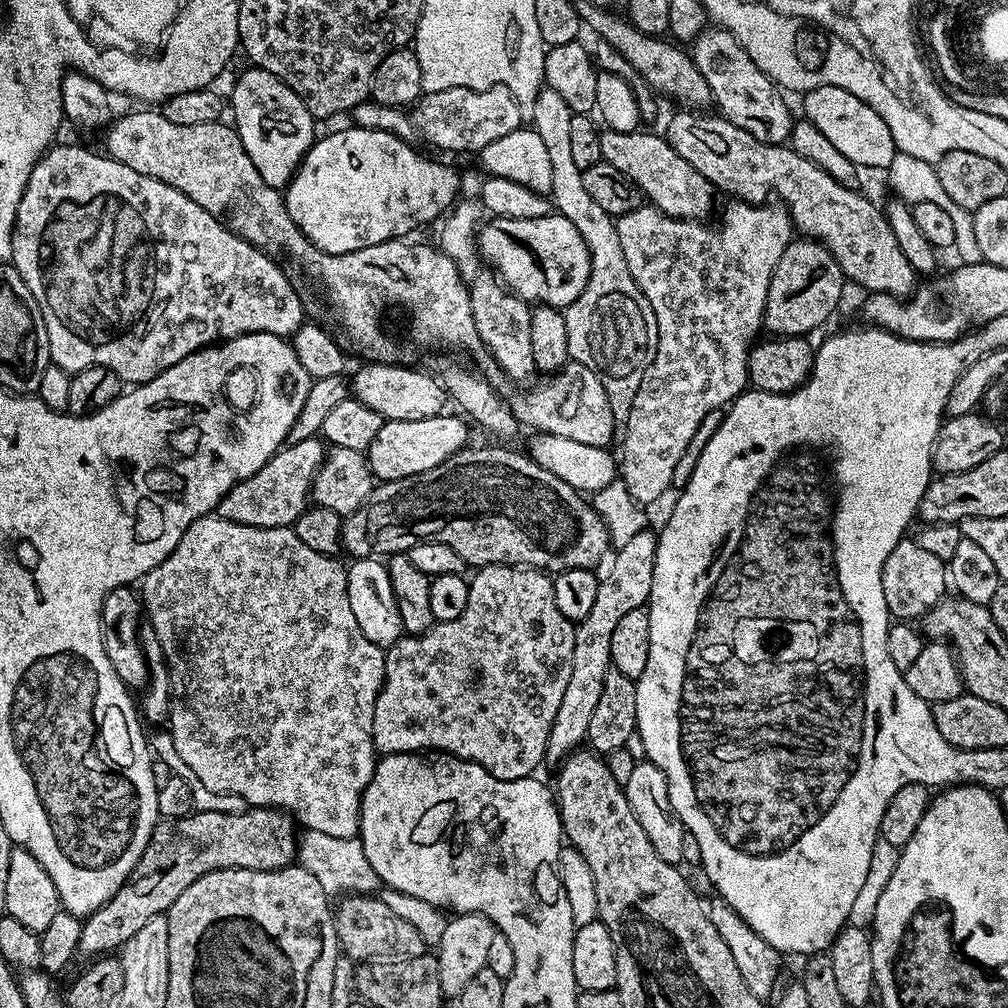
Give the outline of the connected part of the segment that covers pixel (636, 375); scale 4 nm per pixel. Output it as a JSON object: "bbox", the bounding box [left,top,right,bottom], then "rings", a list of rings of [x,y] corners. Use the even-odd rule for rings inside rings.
{"bbox":[531,86,658,425],"rings":[[[546,86],[535,93],[531,101],[531,127],[535,128],[538,138],[546,145],[550,167],[554,169],[554,186],[550,193],[550,204],[559,215],[574,222],[574,230],[582,234],[590,254],[590,278],[578,294],[576,301],[563,309],[566,318],[566,338],[568,355],[575,363],[594,373],[610,398],[610,410],[617,425],[627,424],[630,406],[634,406],[634,394],[642,386],[642,378],[650,366],[658,346],[658,322],[650,302],[638,290],[622,254],[622,241],[618,238],[616,220],[590,194],[586,194],[584,173],[575,164],[570,147],[570,106],[554,90]]]}

